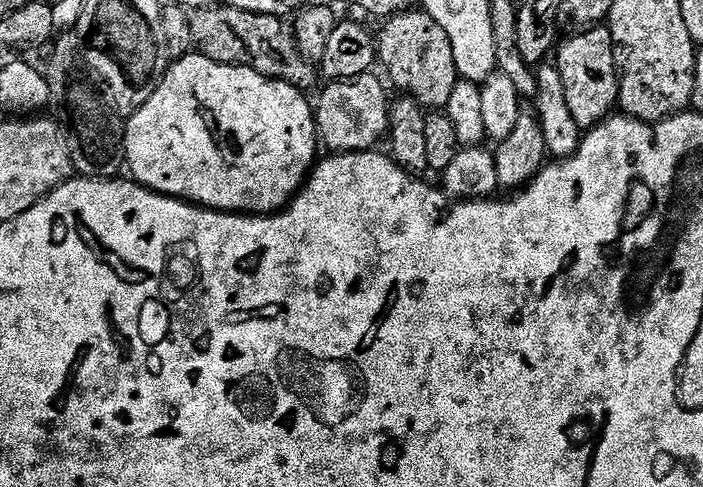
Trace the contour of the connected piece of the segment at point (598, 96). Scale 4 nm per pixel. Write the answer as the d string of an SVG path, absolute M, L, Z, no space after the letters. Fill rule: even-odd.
M588 26L573 32L576 32L573 36L568 36L565 40L563 37L559 41L554 52L554 63L562 74L562 87L566 90L570 114L574 114L574 122L578 122L582 130L587 130L595 128L617 111L620 102L620 74L616 71L616 43L613 42L610 30L606 26Z

